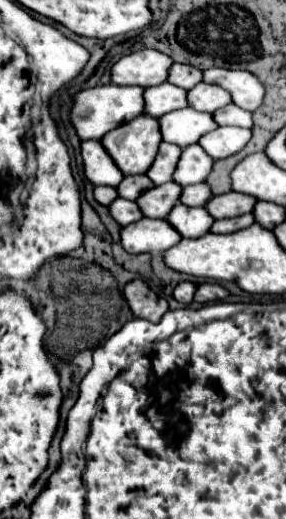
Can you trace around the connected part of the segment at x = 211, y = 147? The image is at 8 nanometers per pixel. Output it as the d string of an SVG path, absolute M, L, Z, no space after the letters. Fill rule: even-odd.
M217 127L215 131L203 135L199 139L199 145L205 149L205 153L211 159L225 159L229 155L239 153L245 143L251 139L251 129L241 127Z

